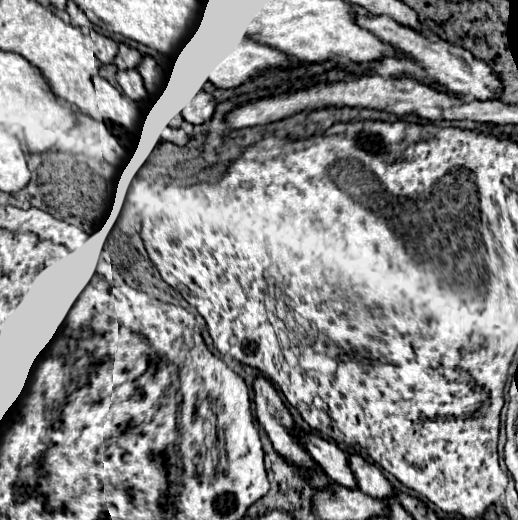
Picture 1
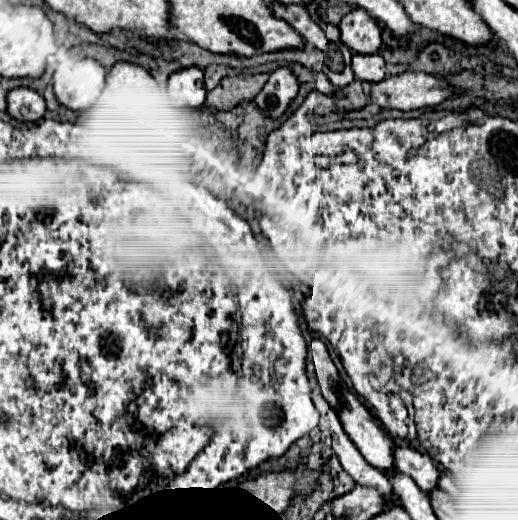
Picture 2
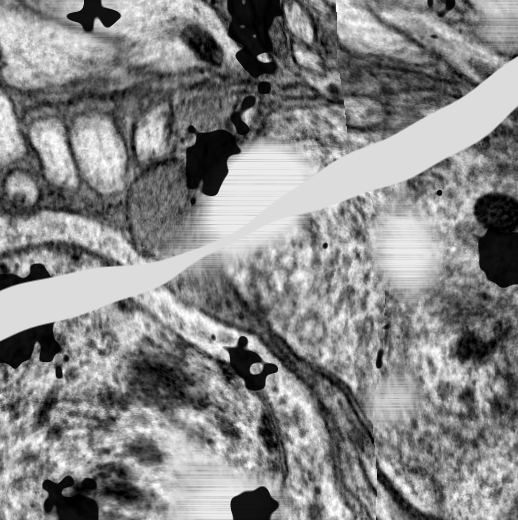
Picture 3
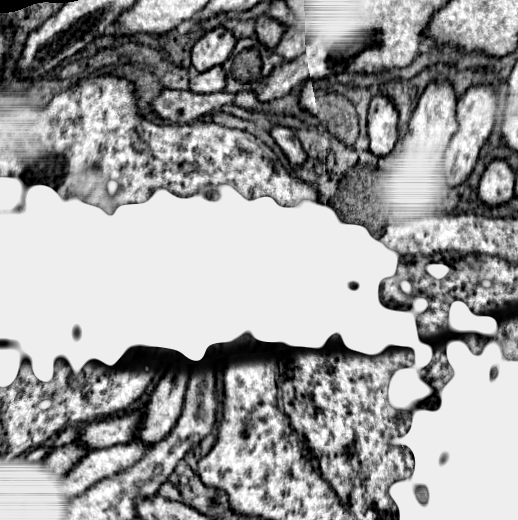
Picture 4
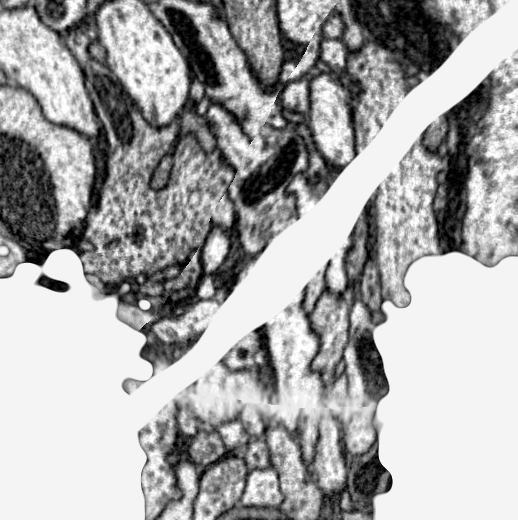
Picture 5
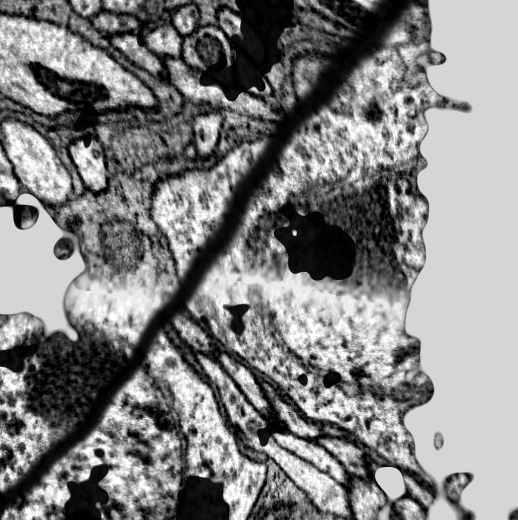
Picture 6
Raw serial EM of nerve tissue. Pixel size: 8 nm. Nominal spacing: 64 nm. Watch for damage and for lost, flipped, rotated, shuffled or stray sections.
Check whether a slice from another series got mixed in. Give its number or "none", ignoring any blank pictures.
5

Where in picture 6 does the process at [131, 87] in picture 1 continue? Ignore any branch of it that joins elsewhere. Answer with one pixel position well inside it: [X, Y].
[163, 39]

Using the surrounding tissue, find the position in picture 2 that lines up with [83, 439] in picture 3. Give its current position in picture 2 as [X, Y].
[70, 322]

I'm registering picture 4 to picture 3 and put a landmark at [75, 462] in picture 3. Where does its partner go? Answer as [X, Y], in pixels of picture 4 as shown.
[442, 377]

